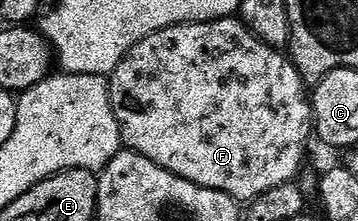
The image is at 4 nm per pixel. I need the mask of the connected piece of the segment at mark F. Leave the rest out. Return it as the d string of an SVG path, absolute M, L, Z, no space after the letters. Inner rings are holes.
M241 19L209 20L203 24L177 24L171 28L161 28L159 32L144 38L125 56L120 66L116 66L116 70L110 73L108 83L112 110L122 131L123 145L129 151L140 153L144 158L156 162L156 166L176 174L183 180L201 188L220 190L239 202L249 202L276 186L284 186L299 179L298 171L306 160L306 143L309 142L310 136L312 140L312 100L308 95L307 81L302 79L292 60L279 49L270 47L255 36Z

